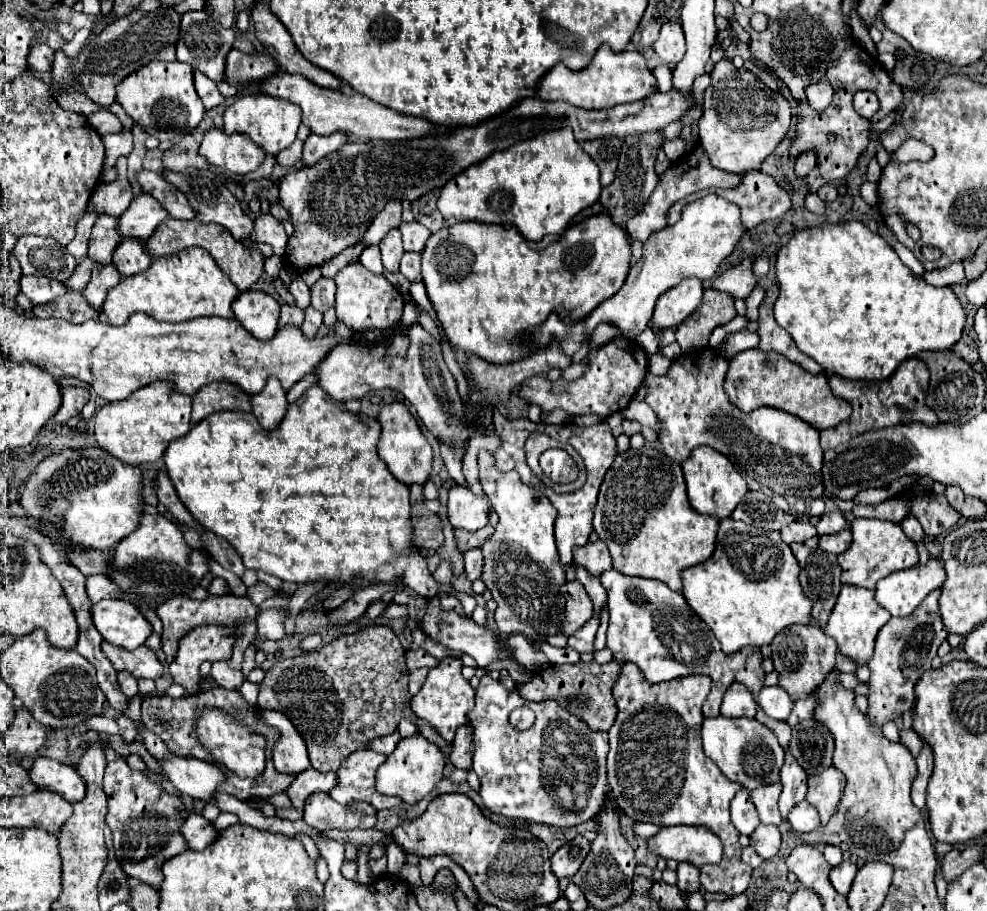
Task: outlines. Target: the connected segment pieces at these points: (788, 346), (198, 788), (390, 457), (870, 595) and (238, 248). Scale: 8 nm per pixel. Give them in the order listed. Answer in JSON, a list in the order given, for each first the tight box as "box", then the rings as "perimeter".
[{"box":[759,284,815,372],"perimeter":[[[773,284],[767,292],[765,292],[765,298],[759,306],[759,338],[761,338],[761,344],[759,348],[761,350],[775,350],[779,354],[785,354],[785,358],[793,360],[795,364],[803,366],[805,370],[811,370],[815,372],[815,362],[809,360],[803,352],[799,352],[799,348],[795,346],[793,338],[789,334],[785,334],[783,328],[777,326],[775,318],[773,318],[773,304],[775,304],[775,298],[777,298],[777,284]]]},{"box":[128,696,223,800],"perimeter":[[[134,696],[129,700],[129,711],[128,717],[135,721],[136,727],[140,730],[140,735],[143,738],[143,744],[145,744],[145,748],[147,748],[147,752],[153,756],[153,758],[157,758],[157,762],[159,762],[159,766],[161,766],[161,772],[163,772],[163,776],[167,776],[167,780],[181,792],[181,794],[187,794],[187,796],[191,796],[191,798],[201,798],[201,800],[209,800],[209,796],[211,794],[215,794],[215,790],[217,790],[217,786],[223,782],[223,770],[219,768],[219,766],[213,766],[213,764],[207,764],[207,762],[203,762],[203,760],[197,760],[197,758],[189,758],[189,756],[177,756],[177,754],[173,754],[169,748],[167,748],[167,744],[159,738],[159,736],[155,736],[155,734],[151,734],[149,730],[147,730],[140,722],[140,714],[141,714],[141,704],[143,700],[138,696]]]},{"box":[377,402,431,482],"perimeter":[[[391,402],[387,406],[383,406],[383,410],[379,412],[379,424],[381,424],[381,438],[377,444],[379,450],[379,458],[387,464],[389,472],[399,480],[399,482],[427,482],[429,480],[429,472],[431,472],[431,446],[425,440],[417,420],[411,416],[409,408],[403,402]]]},{"box":[823,584,891,666],"perimeter":[[[845,584],[841,588],[841,594],[837,598],[837,604],[831,612],[831,618],[827,622],[827,626],[823,628],[827,636],[835,638],[839,650],[853,658],[859,666],[867,664],[867,660],[873,654],[873,644],[875,644],[875,636],[881,630],[881,626],[891,618],[891,614],[887,614],[887,610],[883,610],[883,606],[879,606],[875,602],[875,592],[873,590],[863,590],[859,586],[851,586]]]},{"box":[147,218,265,292],"perimeter":[[[173,218],[165,220],[153,232],[153,236],[147,240],[147,254],[151,258],[159,258],[159,256],[175,254],[175,252],[189,248],[189,246],[205,248],[213,256],[213,260],[217,262],[221,272],[227,274],[237,288],[241,288],[239,292],[249,290],[259,280],[259,276],[263,274],[265,258],[257,248],[247,248],[241,242],[235,242],[235,238],[231,238],[231,234],[219,224],[205,224],[205,222],[199,222],[199,220],[173,220]]]}]

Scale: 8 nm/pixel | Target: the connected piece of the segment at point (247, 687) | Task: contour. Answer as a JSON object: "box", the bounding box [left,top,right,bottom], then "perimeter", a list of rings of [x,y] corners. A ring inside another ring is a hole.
{"box":[239,680,257,706],"perimeter":[[[245,680],[245,682],[243,682],[243,686],[239,688],[239,692],[243,694],[243,698],[245,698],[251,706],[257,706],[257,684],[253,684],[253,682]]]}

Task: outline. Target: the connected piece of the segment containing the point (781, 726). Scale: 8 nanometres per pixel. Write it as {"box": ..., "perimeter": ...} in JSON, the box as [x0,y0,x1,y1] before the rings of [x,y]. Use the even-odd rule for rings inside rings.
{"box":[755,706,791,748],"perimeter":[[[757,706],[757,716],[755,716],[761,724],[765,724],[775,736],[777,736],[777,740],[779,740],[779,744],[783,746],[783,748],[787,748],[789,746],[789,738],[791,738],[791,726],[787,724],[787,722],[781,722],[781,720],[775,720],[775,718],[771,718],[771,716],[767,716],[763,710],[761,710],[761,706]]]}

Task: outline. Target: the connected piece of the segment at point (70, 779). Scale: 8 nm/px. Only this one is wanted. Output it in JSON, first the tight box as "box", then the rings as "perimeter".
{"box":[29,758,85,802],"perimeter":[[[37,758],[29,772],[29,778],[37,784],[37,788],[55,792],[67,802],[79,802],[85,798],[85,780],[69,764]]]}

